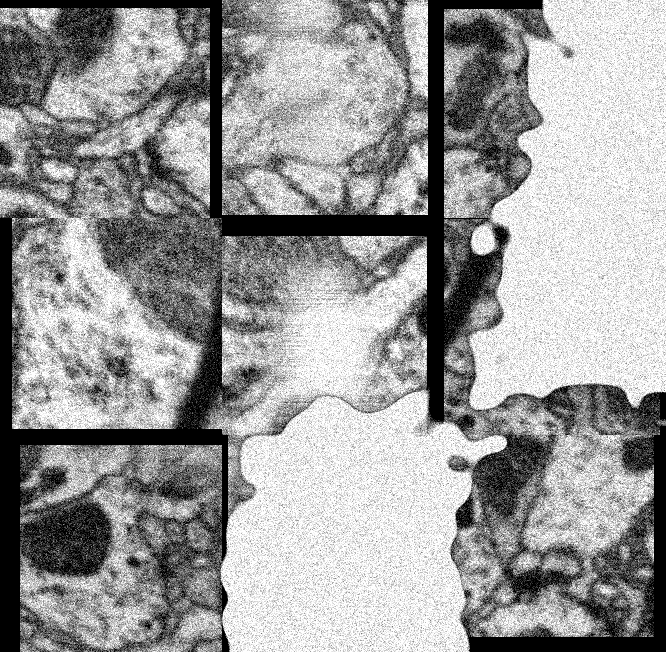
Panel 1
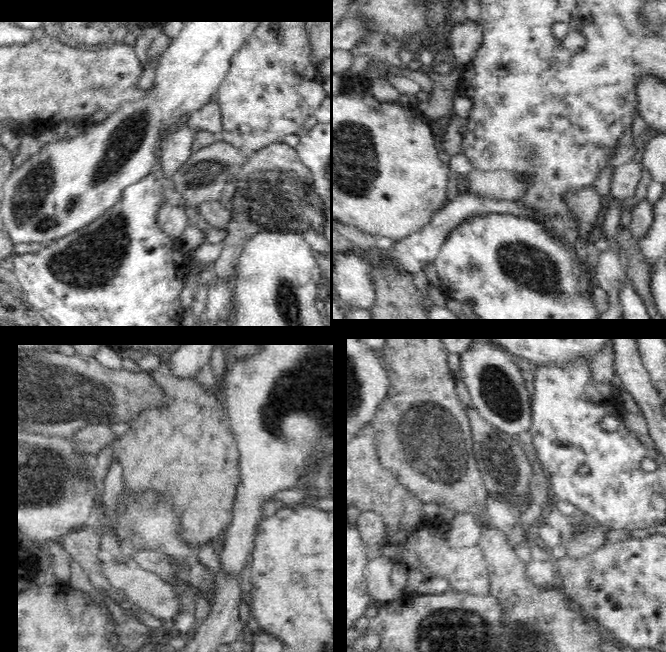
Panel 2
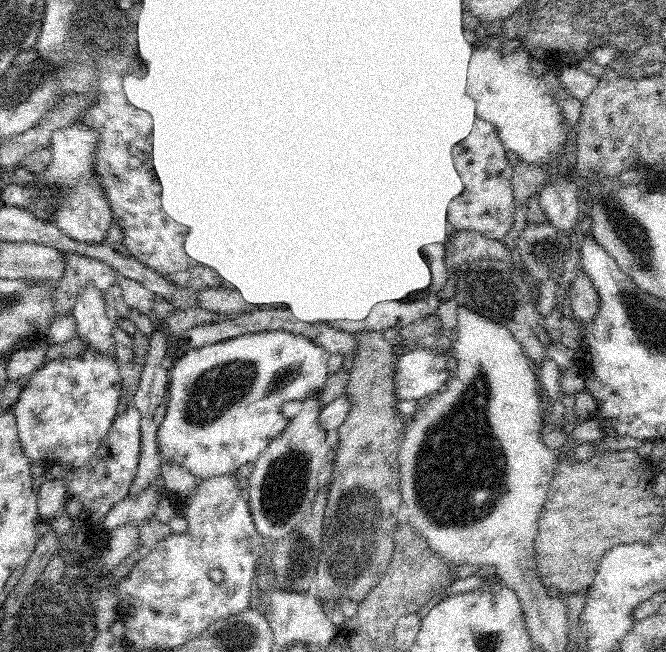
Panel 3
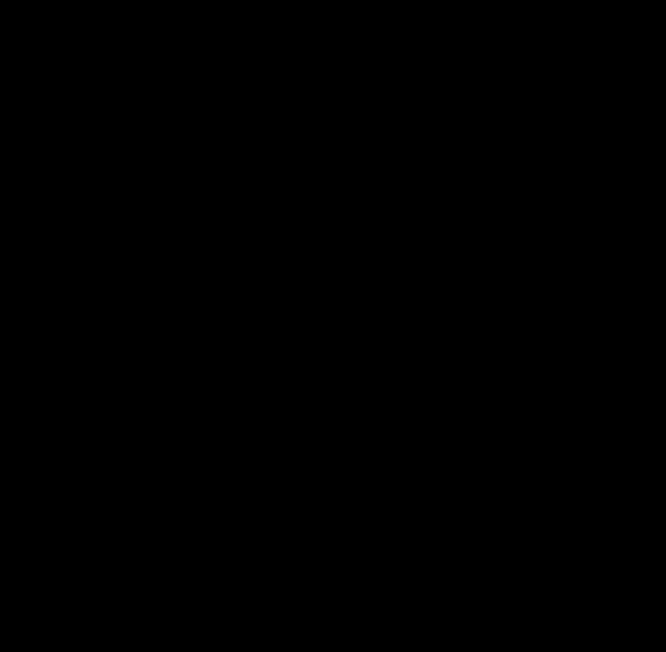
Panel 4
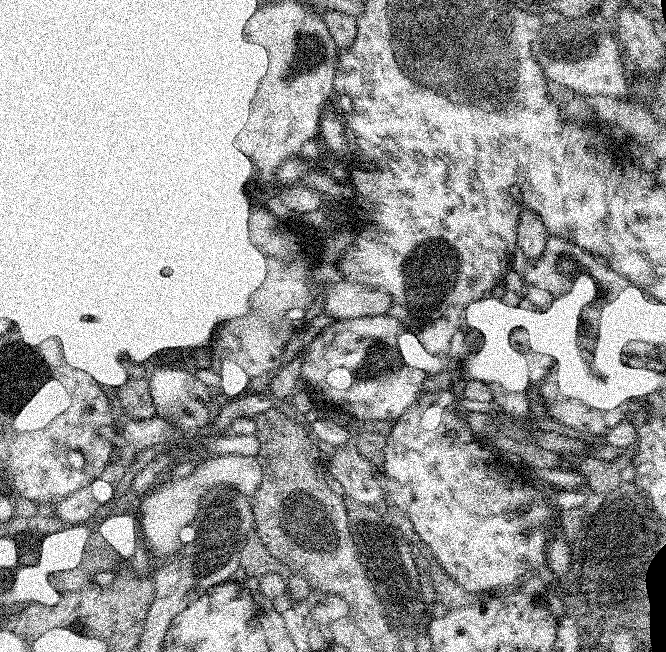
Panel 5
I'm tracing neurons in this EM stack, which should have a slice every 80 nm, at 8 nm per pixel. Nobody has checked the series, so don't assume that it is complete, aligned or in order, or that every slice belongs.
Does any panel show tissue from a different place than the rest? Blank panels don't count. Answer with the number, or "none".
none

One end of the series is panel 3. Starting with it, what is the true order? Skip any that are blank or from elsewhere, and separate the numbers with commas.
3, 2, 1, 5

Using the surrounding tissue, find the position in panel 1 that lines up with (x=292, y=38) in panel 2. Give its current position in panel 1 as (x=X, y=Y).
(x=470, y=512)

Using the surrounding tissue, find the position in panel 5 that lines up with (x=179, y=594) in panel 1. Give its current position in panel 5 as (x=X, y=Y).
(x=116, y=406)

